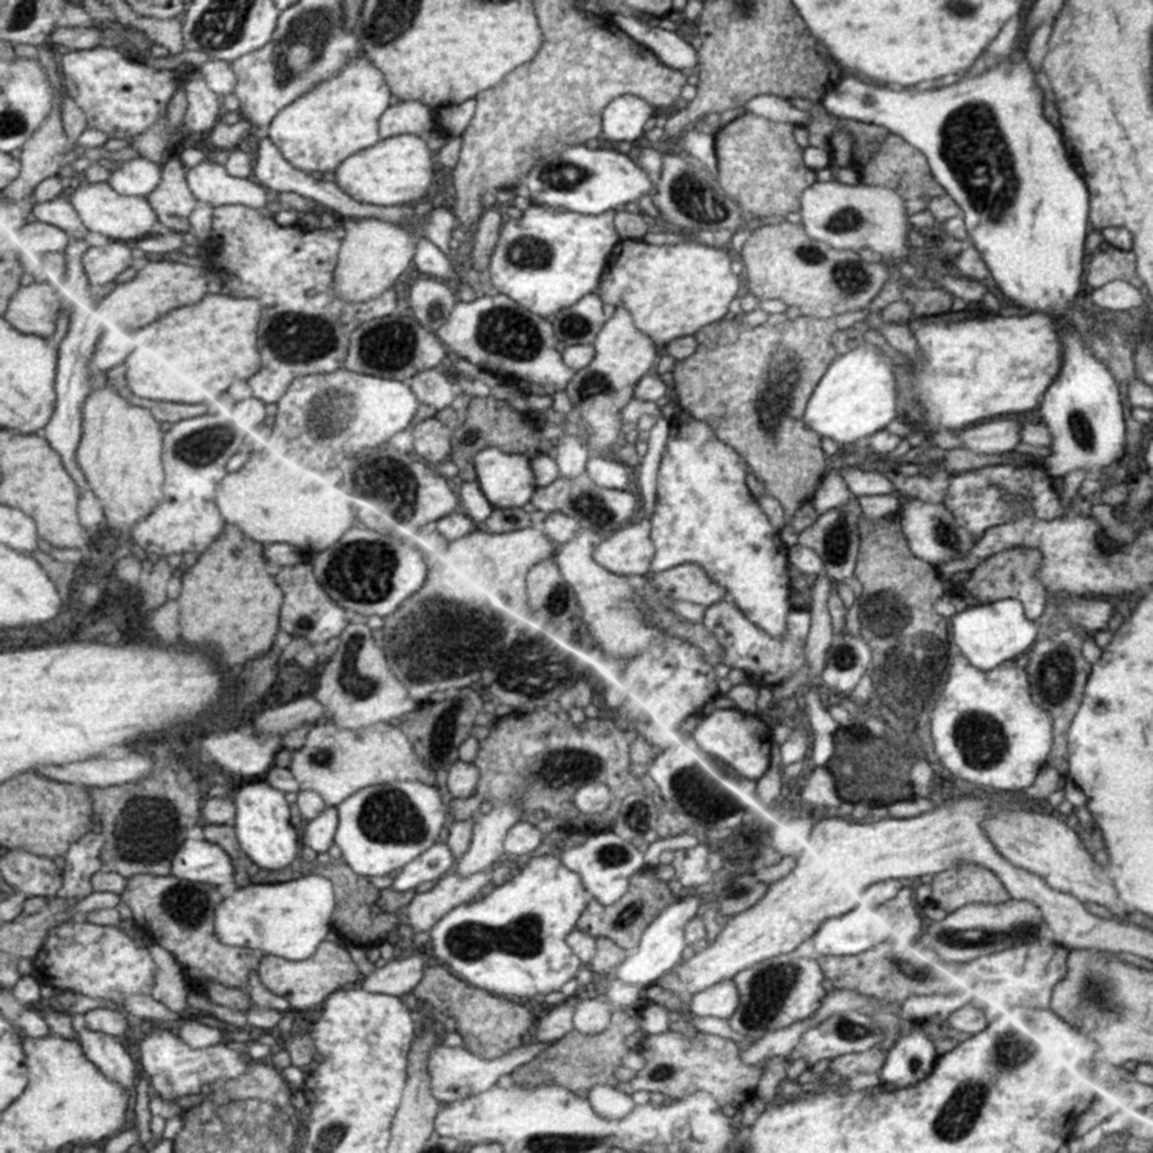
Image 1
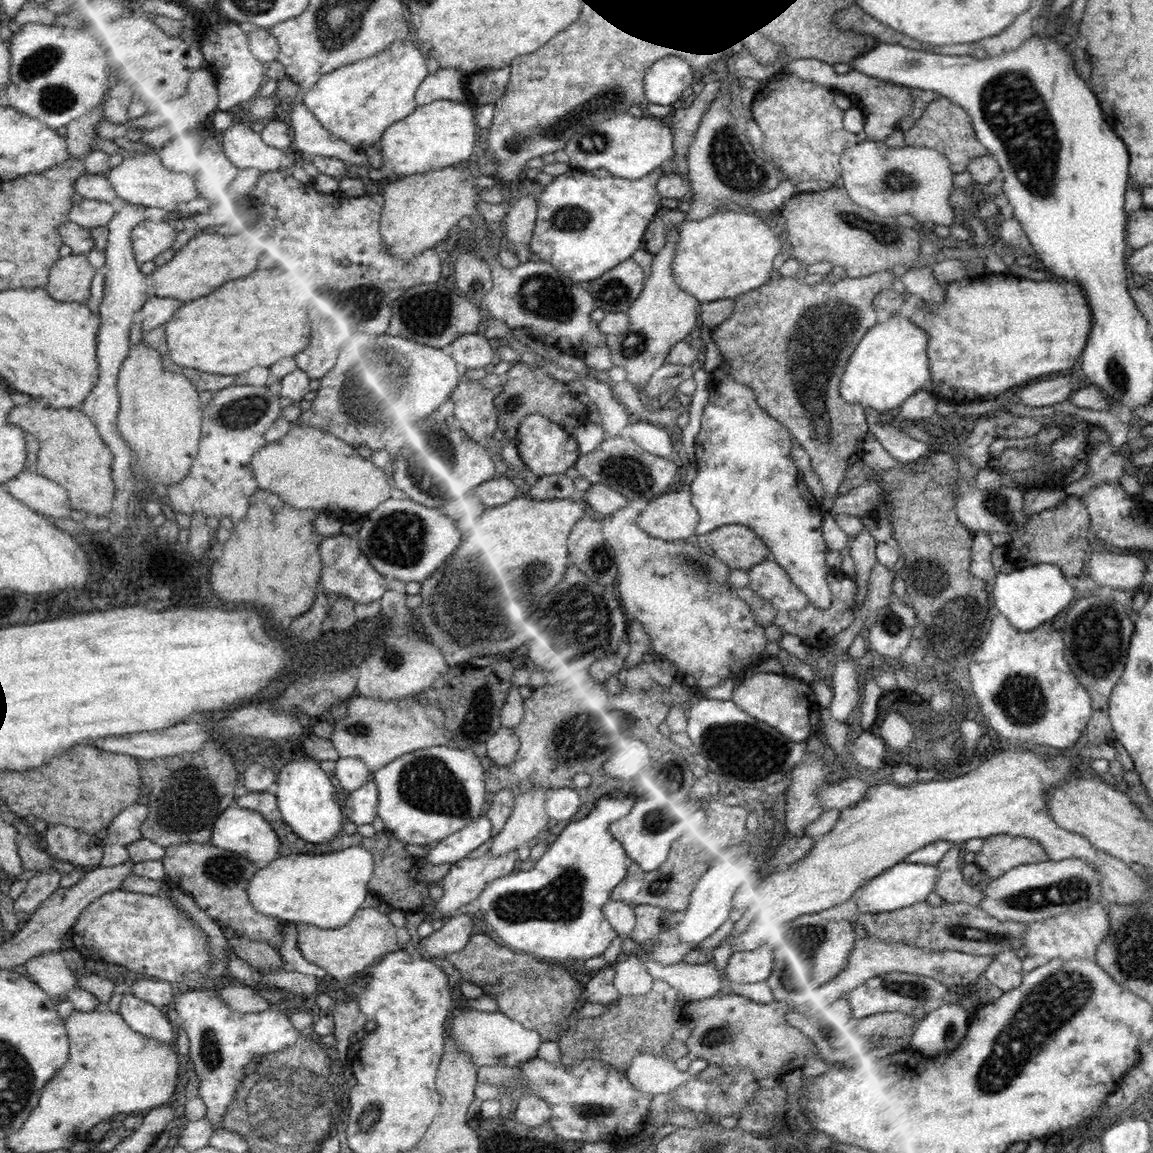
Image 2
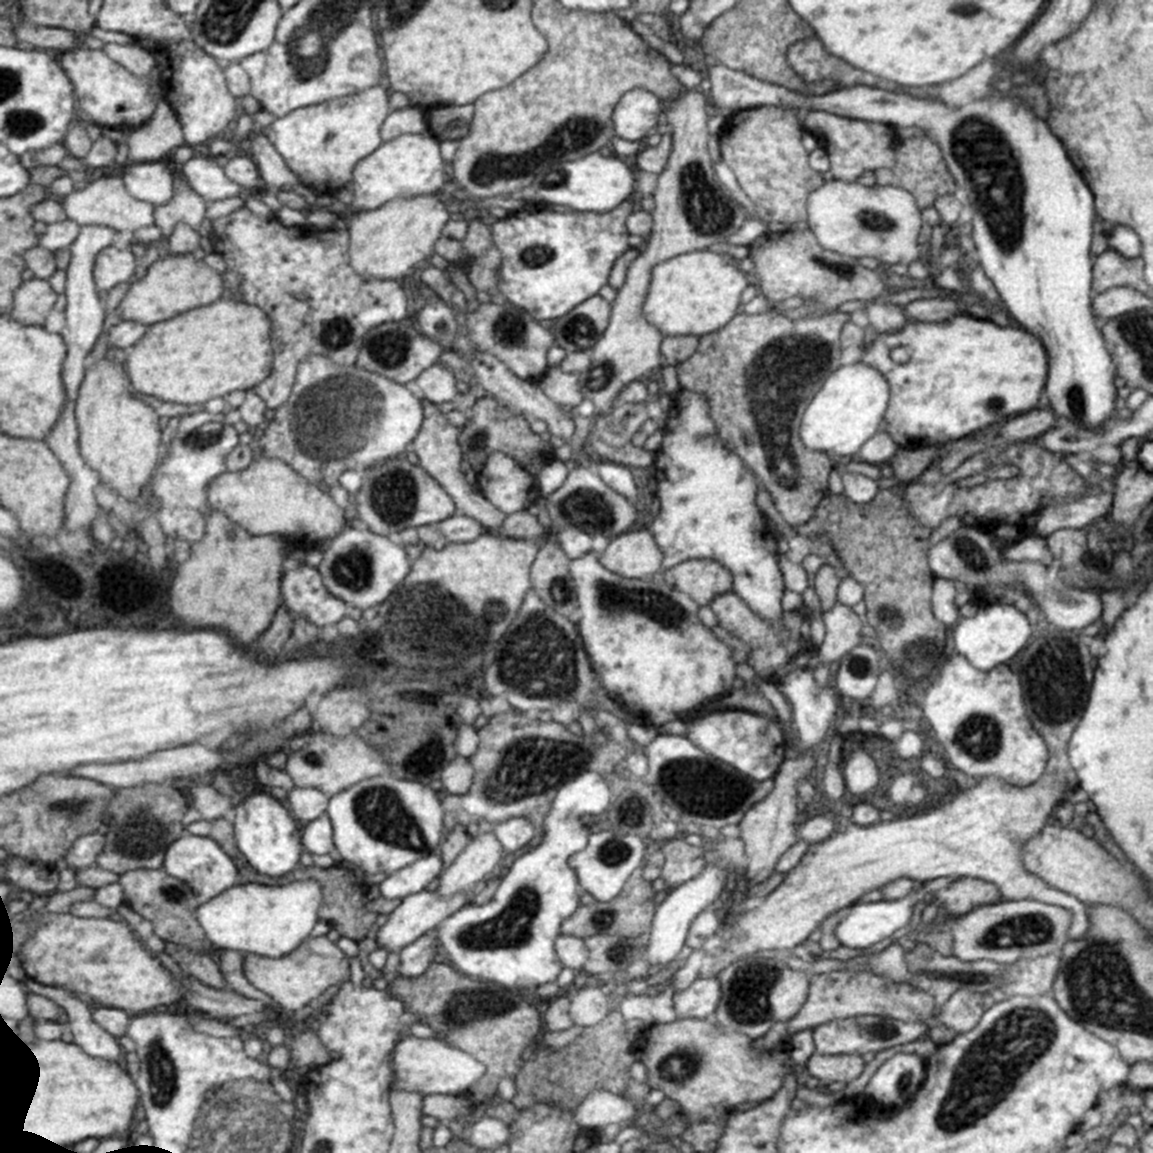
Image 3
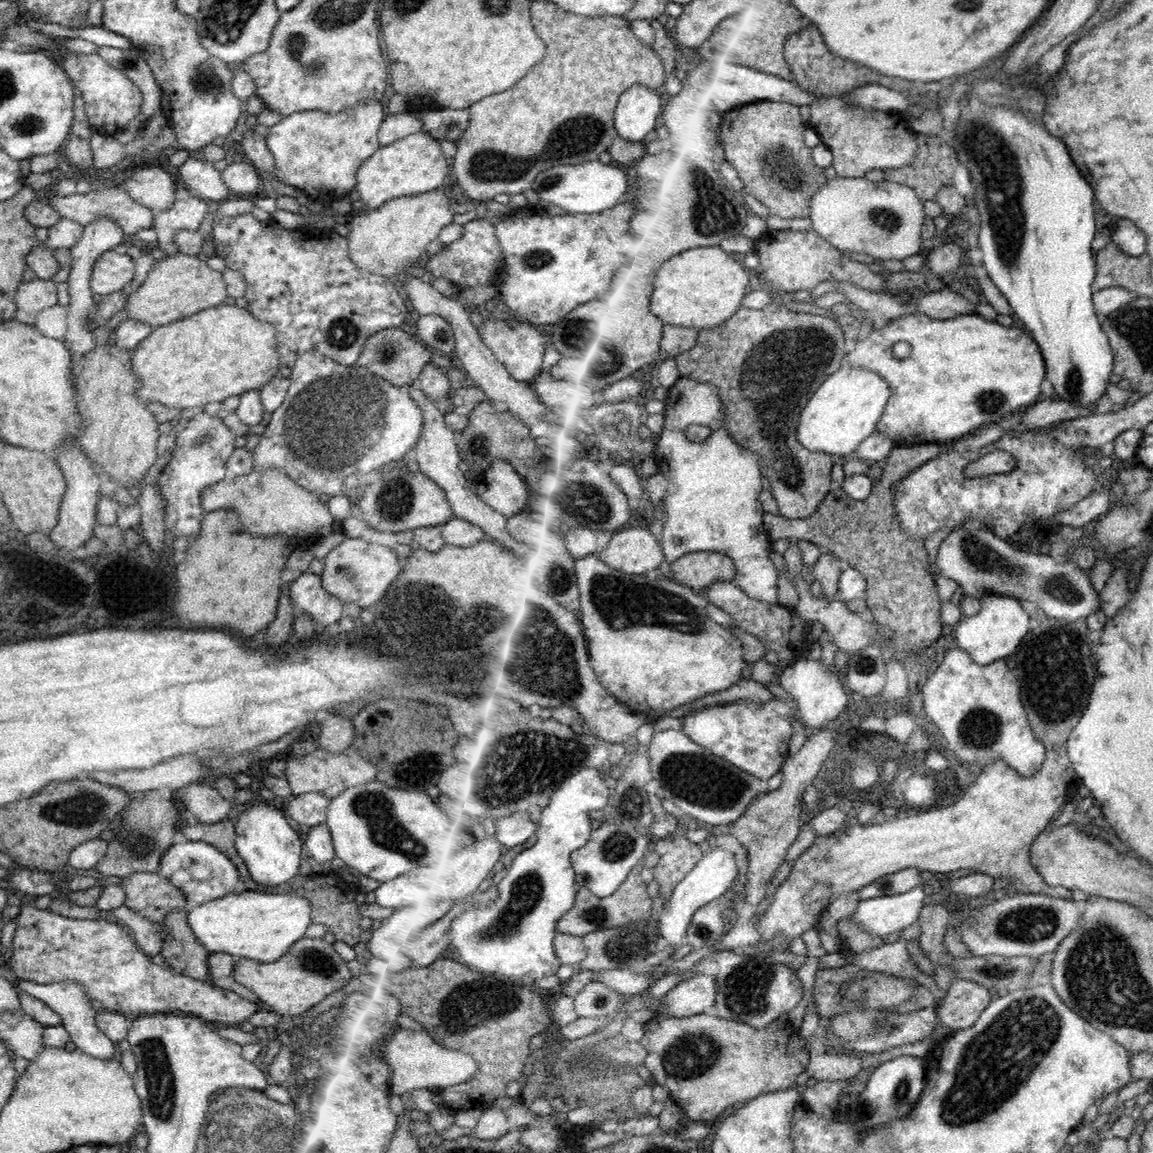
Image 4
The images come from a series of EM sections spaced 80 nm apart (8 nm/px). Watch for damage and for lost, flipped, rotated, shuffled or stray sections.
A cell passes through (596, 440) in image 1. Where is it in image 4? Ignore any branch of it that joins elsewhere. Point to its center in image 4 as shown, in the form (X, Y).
(693, 210)

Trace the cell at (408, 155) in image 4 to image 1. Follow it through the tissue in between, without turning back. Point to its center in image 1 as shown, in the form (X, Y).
(398, 171)

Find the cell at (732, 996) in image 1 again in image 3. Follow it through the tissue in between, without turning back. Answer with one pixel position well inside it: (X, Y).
(701, 998)

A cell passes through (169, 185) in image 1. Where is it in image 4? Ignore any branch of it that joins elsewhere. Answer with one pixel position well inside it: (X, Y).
(189, 213)

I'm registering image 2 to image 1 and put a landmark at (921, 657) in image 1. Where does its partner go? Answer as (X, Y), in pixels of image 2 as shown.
(963, 620)

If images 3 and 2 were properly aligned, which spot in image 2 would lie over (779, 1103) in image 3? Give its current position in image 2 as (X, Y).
(826, 1071)

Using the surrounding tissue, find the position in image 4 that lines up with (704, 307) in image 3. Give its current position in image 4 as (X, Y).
(705, 303)

